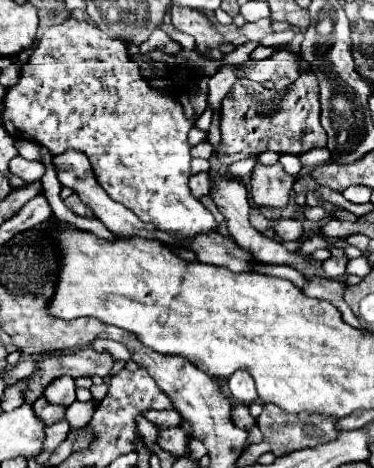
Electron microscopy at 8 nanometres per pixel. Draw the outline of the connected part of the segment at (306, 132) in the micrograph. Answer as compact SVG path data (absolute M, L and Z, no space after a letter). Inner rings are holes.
M303 73L291 89L277 99L277 91L273 89L271 81L264 83L254 82L248 79L240 79L234 84L233 93L229 93L223 99L220 109L221 147L219 147L219 161L223 165L231 165L235 161L243 161L249 157L257 157L265 151L275 151L279 155L291 153L291 155L303 155L315 147L325 147L327 133L323 131L319 123L319 85L313 73ZM257 101L273 103L277 101L279 109L271 115L261 117L257 109Z

